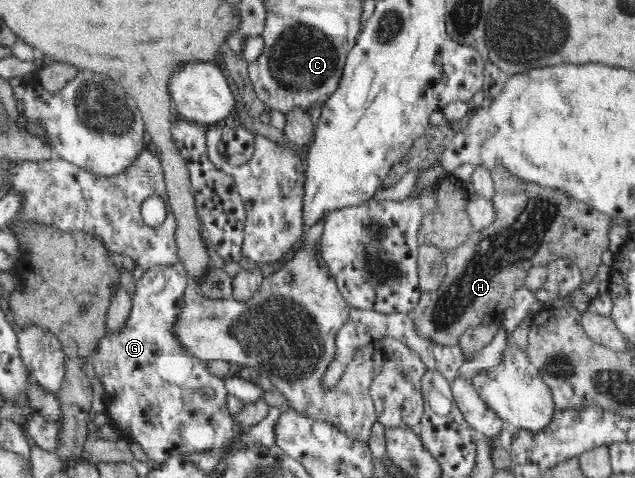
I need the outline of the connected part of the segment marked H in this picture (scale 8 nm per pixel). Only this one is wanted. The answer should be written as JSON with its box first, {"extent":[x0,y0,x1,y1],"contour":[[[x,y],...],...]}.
{"extent":[410,169,615,346],"contour":[[[493,169],[495,194],[492,203],[495,220],[481,232],[472,232],[461,246],[446,252],[446,275],[437,290],[422,292],[417,308],[410,314],[416,334],[441,346],[455,346],[470,327],[501,322],[503,310],[511,295],[525,284],[526,274],[535,265],[548,265],[560,258],[577,262],[582,272],[582,282],[591,282],[601,255],[609,249],[609,229],[615,219],[570,197],[559,189],[523,181],[507,169]]]}

